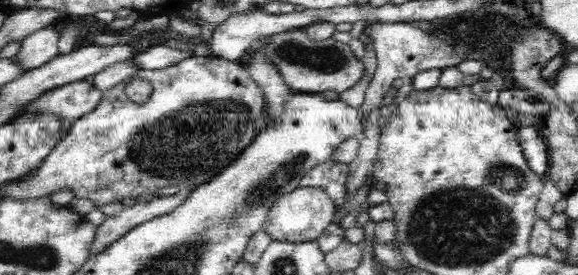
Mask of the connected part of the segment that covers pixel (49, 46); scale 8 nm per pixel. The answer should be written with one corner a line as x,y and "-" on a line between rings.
53,24
30,34
26,40
21,42
22,49
17,55
21,66
29,71
58,56
60,33
61,31
58,31

